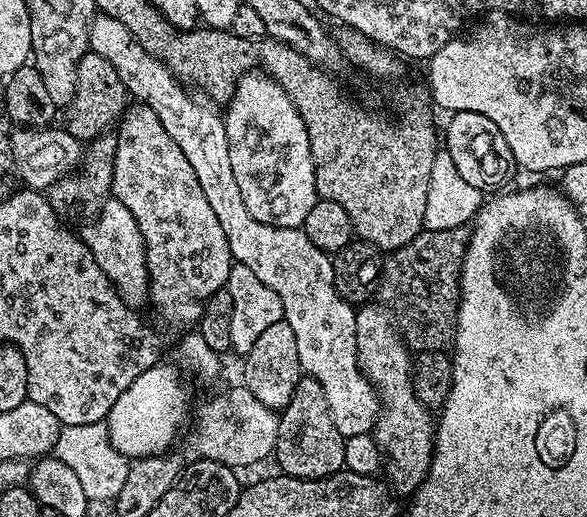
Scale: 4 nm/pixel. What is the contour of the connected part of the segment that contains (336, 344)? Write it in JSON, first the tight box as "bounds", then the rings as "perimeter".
{"bounds":[89,16,381,438],"perimeter":[[[94,16],[89,25],[89,47],[119,71],[119,79],[130,98],[149,105],[151,111],[159,115],[159,123],[163,123],[167,135],[171,135],[183,155],[187,155],[187,163],[191,163],[195,170],[195,179],[199,179],[199,187],[203,187],[203,195],[207,195],[211,211],[215,211],[219,224],[223,226],[223,235],[227,235],[234,262],[251,267],[251,271],[255,271],[255,275],[267,283],[275,295],[279,295],[285,312],[283,319],[291,331],[295,331],[301,368],[317,380],[319,387],[323,387],[323,395],[327,395],[327,407],[331,407],[331,419],[335,419],[339,435],[347,438],[369,433],[377,423],[381,403],[373,384],[365,378],[357,362],[357,315],[354,306],[335,291],[330,254],[319,251],[319,247],[307,239],[304,228],[264,225],[251,215],[251,211],[247,211],[247,203],[243,203],[243,195],[239,195],[239,183],[235,183],[235,171],[231,171],[225,119],[218,106],[205,99],[193,101],[188,93],[190,90],[162,61],[151,56],[139,44],[137,37],[119,23],[119,19]]]}

